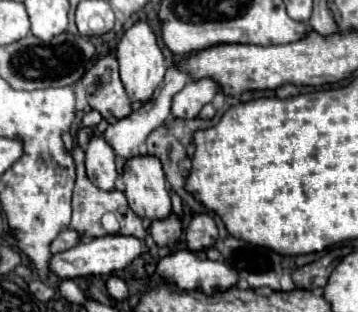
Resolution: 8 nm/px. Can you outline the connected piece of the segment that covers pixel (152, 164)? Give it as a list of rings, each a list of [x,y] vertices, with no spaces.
[[[132,156],[124,164],[124,194],[130,208],[140,218],[166,218],[170,214],[170,192],[166,190],[166,176],[156,156]]]

